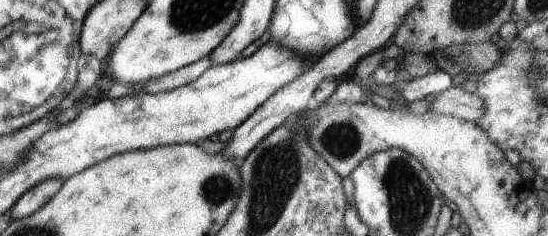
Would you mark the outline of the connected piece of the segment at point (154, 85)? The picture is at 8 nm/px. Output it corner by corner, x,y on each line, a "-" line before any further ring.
210,55
198,60
196,63
184,66
179,71
170,72
157,79
149,79
144,83
137,83
129,87
133,88
134,93
160,93
172,91
173,89
185,86
189,82
199,78
207,69
211,68
212,62

